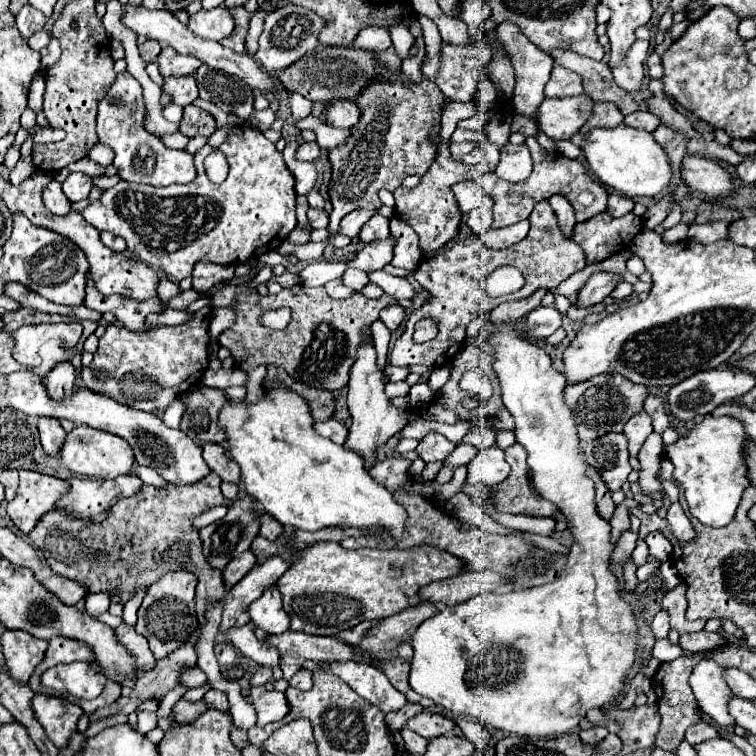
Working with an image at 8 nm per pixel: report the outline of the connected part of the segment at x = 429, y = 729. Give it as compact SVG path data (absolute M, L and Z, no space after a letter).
M421 712L421 714L413 716L413 718L407 722L407 726L409 726L415 734L431 740L431 738L435 738L435 736L447 736L447 734L451 734L451 730L455 728L455 722L443 718L441 714Z

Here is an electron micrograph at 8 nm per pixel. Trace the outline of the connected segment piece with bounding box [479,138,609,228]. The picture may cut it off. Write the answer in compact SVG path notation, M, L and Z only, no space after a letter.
M527 138L525 144L529 146L531 158L533 158L533 172L525 182L512 184L497 178L495 173L486 173L485 176L479 178L479 184L493 196L495 206L493 206L493 228L503 228L509 224L515 224L519 220L529 218L533 206L541 200L551 198L553 194L563 194L571 206L575 208L575 216L577 222L585 222L589 218L593 218L595 214L601 214L607 210L607 198L609 198L609 190L605 190L599 182L595 182L585 166L579 160L571 160L571 158L553 158L549 156L549 152L545 152L535 138Z

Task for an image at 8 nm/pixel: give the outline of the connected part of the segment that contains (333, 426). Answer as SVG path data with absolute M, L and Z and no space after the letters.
M331 420L331 422L317 422L315 424L315 430L325 436L325 438L331 438L335 444L343 444L345 438L347 438L347 428L337 422L337 420Z

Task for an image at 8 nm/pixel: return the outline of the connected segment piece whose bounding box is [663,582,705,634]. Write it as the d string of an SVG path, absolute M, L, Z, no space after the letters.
M679 582L673 590L665 592L663 596L663 610L667 610L669 614L669 624L673 630L677 630L679 634L687 634L687 632L699 632L703 630L705 622L703 620L695 620L695 622L689 622L685 617L687 609L687 584Z

